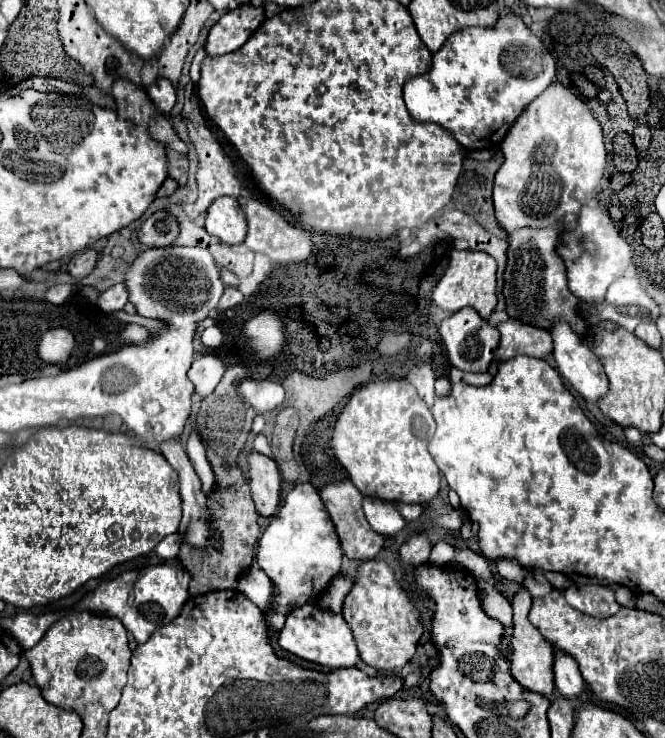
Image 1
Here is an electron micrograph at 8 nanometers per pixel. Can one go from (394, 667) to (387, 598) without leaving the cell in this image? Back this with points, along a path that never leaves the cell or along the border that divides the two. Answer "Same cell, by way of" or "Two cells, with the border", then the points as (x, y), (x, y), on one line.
Same cell, by way of (381, 636), (392, 627)

